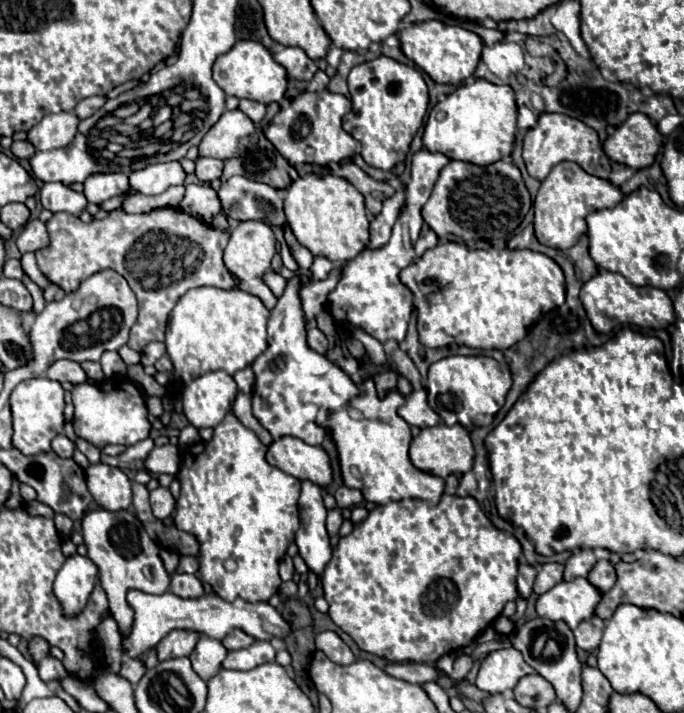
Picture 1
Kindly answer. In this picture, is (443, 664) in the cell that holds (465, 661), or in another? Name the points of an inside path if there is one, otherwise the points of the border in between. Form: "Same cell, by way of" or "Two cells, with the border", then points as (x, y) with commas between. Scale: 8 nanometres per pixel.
Two cells, with the border (450, 677), (452, 675), (452, 672), (454, 671), (454, 662), (456, 661), (456, 658), (458, 657), (459, 653)

